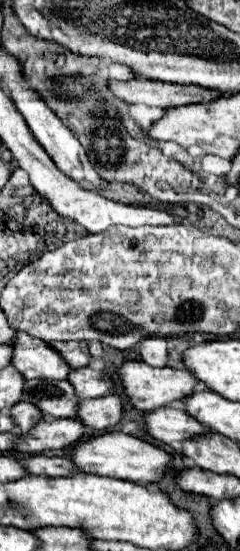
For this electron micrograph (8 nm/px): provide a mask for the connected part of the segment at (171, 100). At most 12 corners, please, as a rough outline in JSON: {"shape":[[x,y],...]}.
{"shape":[[159,80],[111,82],[129,104],[177,108],[223,96]]}

